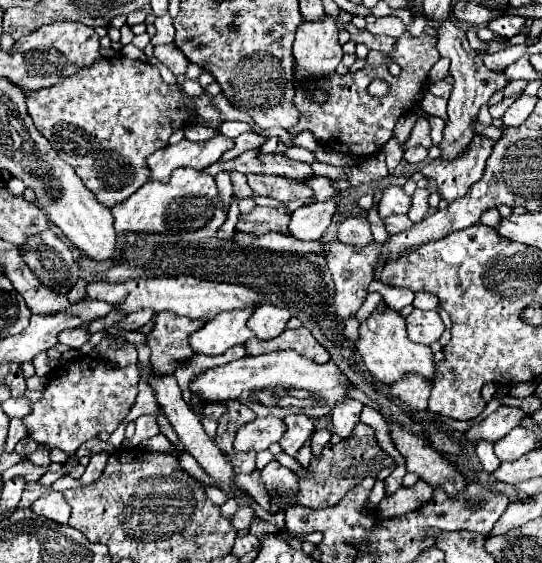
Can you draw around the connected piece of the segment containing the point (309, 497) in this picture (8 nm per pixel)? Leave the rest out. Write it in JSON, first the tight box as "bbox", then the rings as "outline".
{"bbox":[296,422,396,508],"outline":[[[358,422],[346,440],[326,446],[320,458],[312,456],[312,462],[310,462],[312,474],[300,476],[300,492],[296,496],[296,504],[304,504],[308,508],[334,506],[338,504],[338,500],[346,496],[350,488],[360,484],[366,476],[380,474],[384,468],[390,468],[390,466],[396,466],[396,460],[380,448],[374,428],[364,422]]]}

